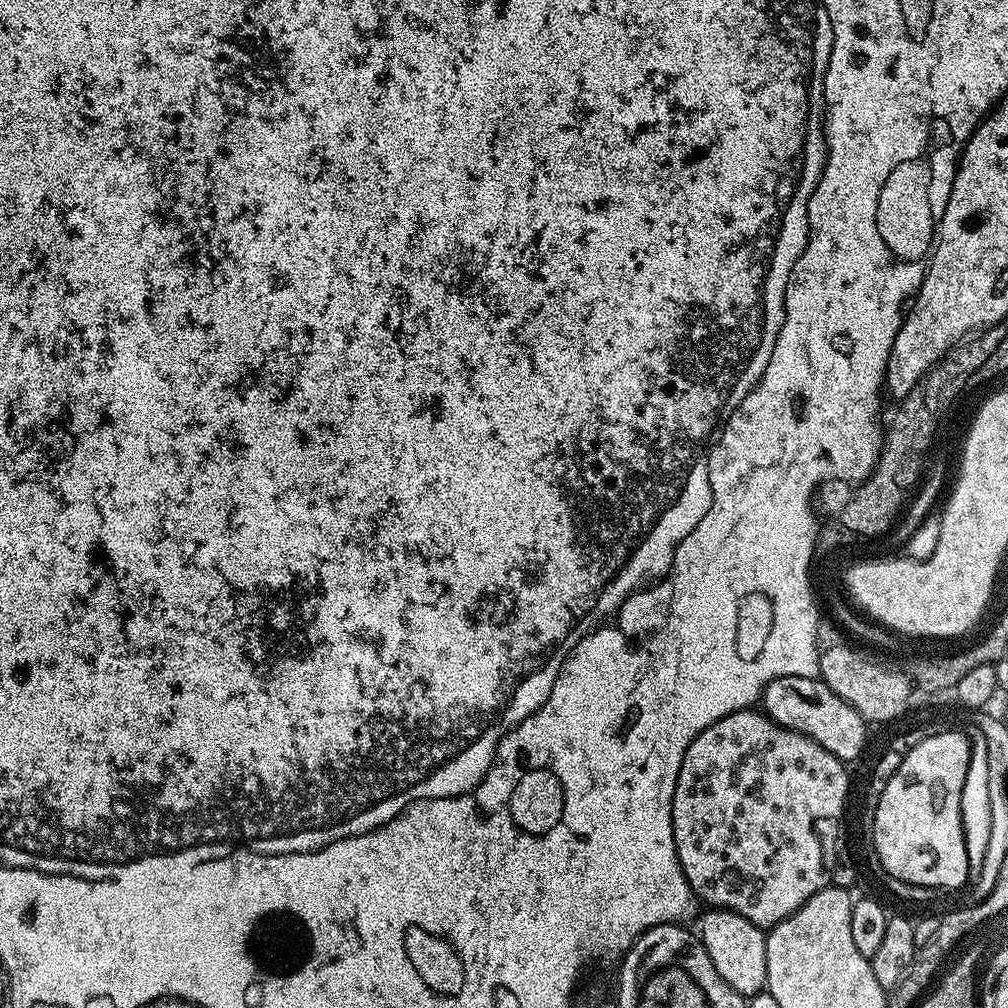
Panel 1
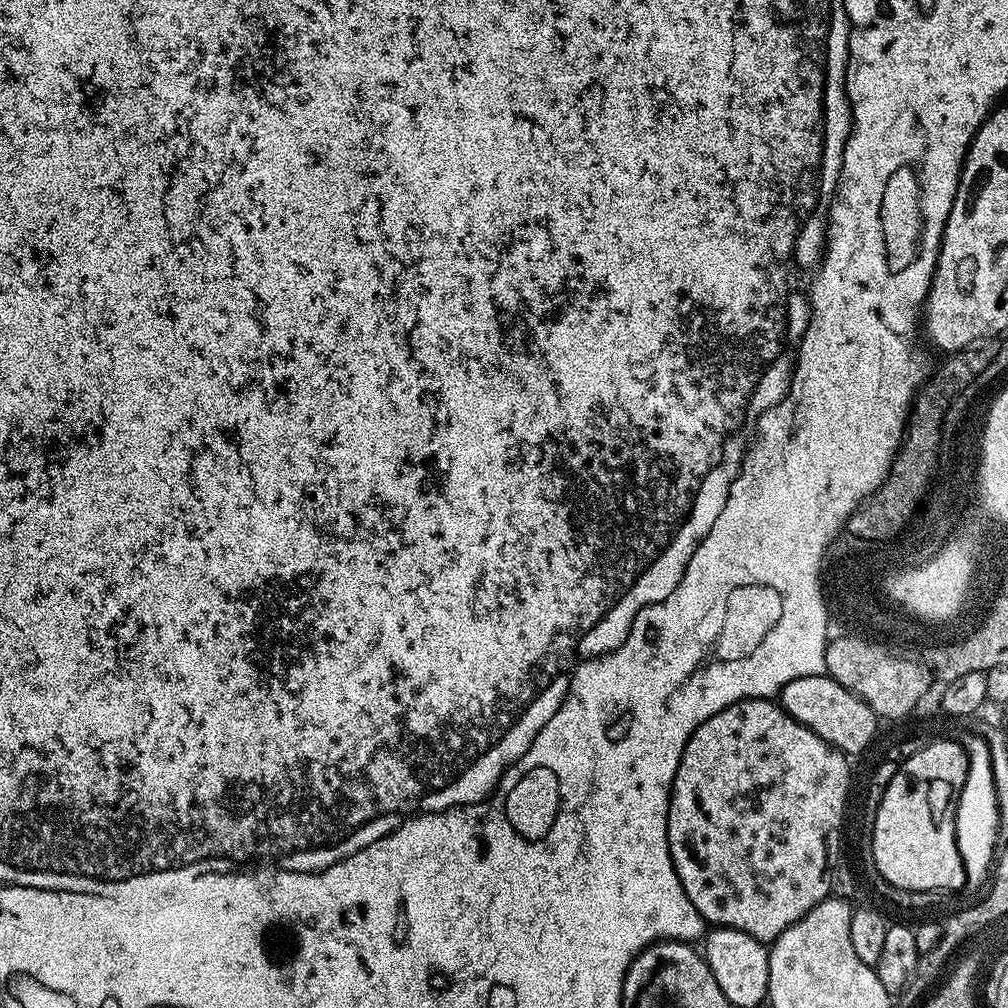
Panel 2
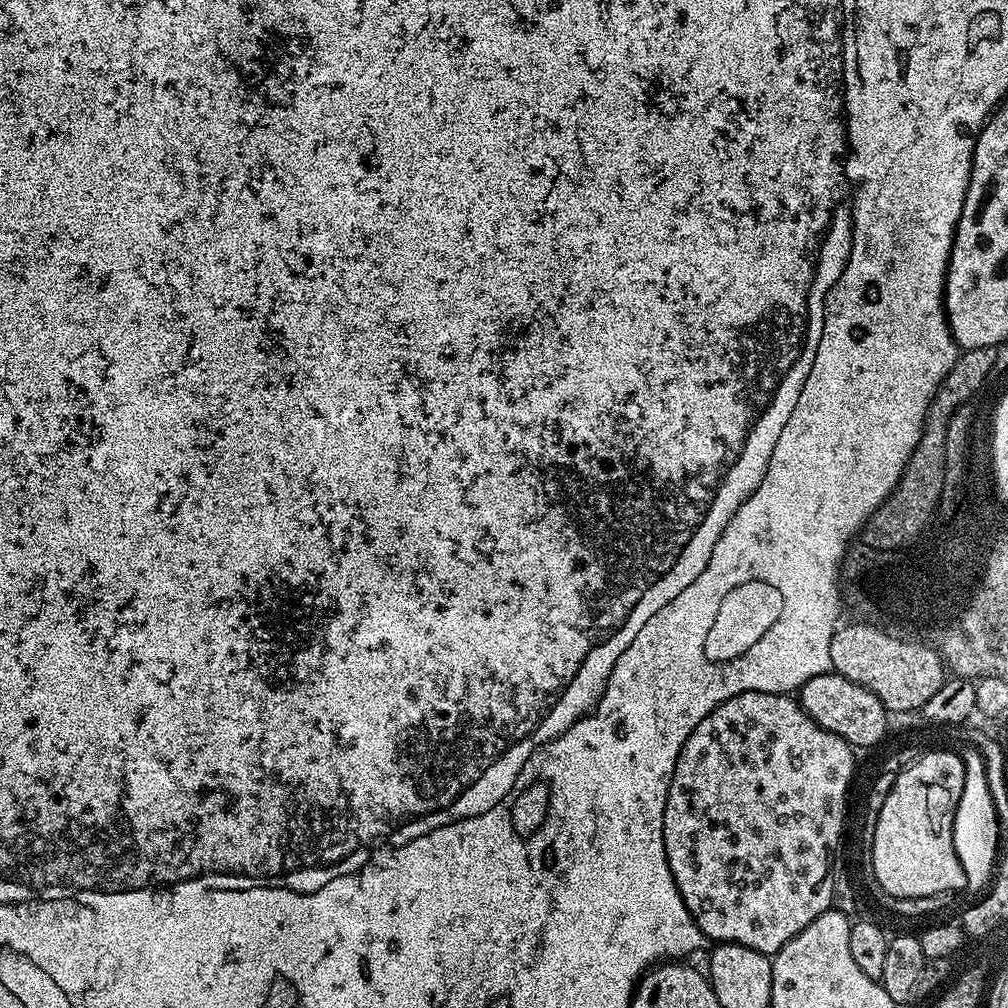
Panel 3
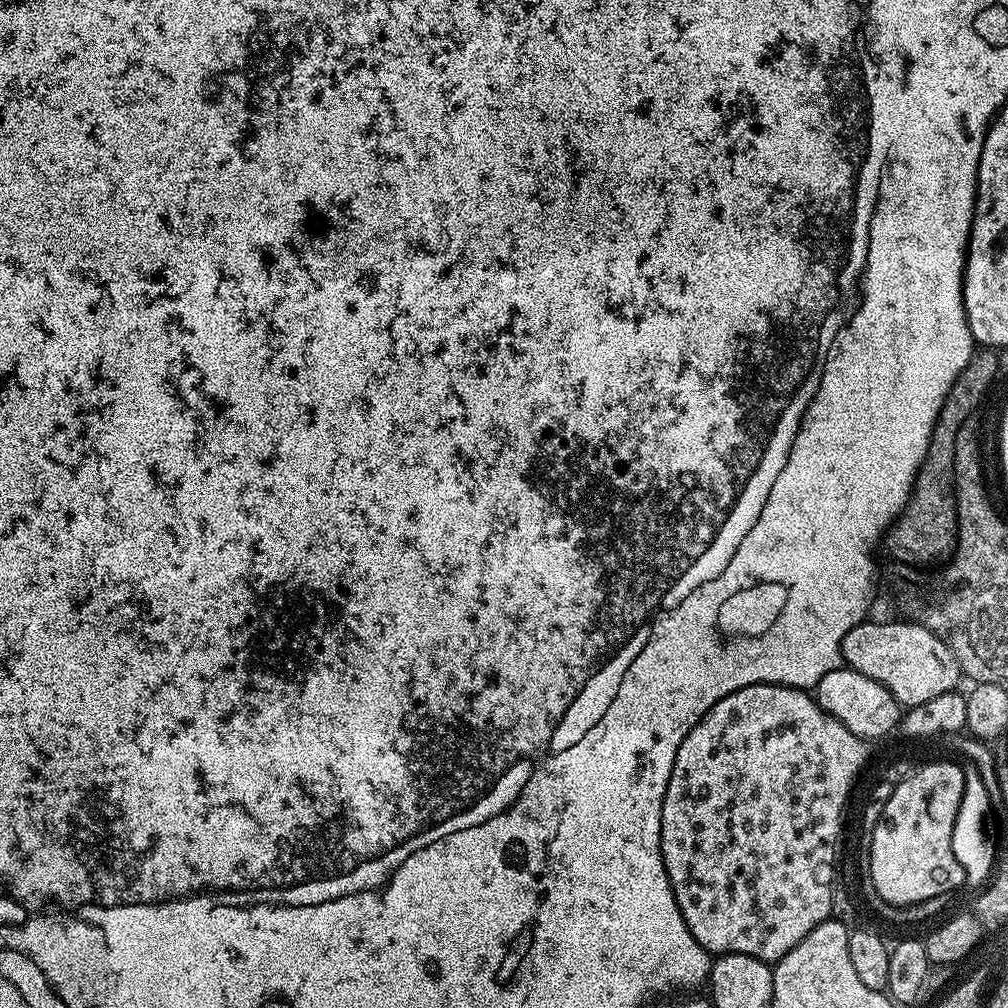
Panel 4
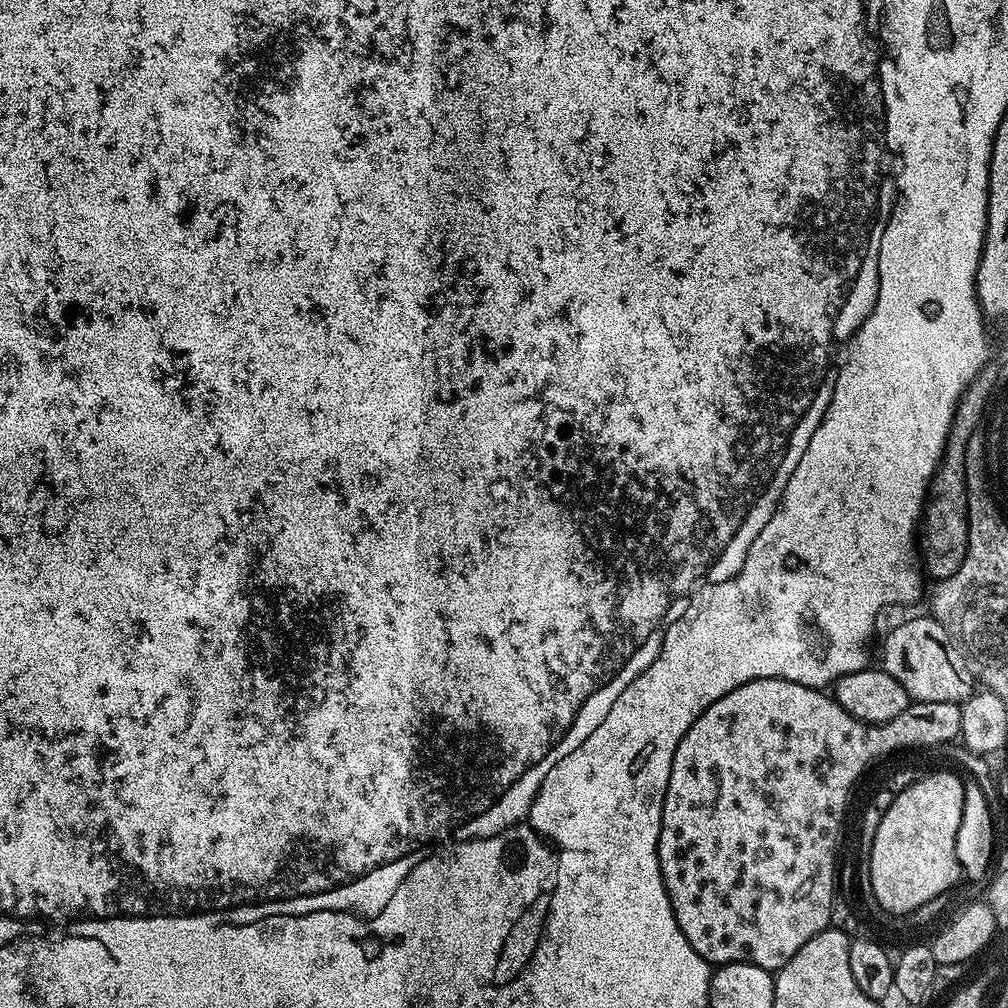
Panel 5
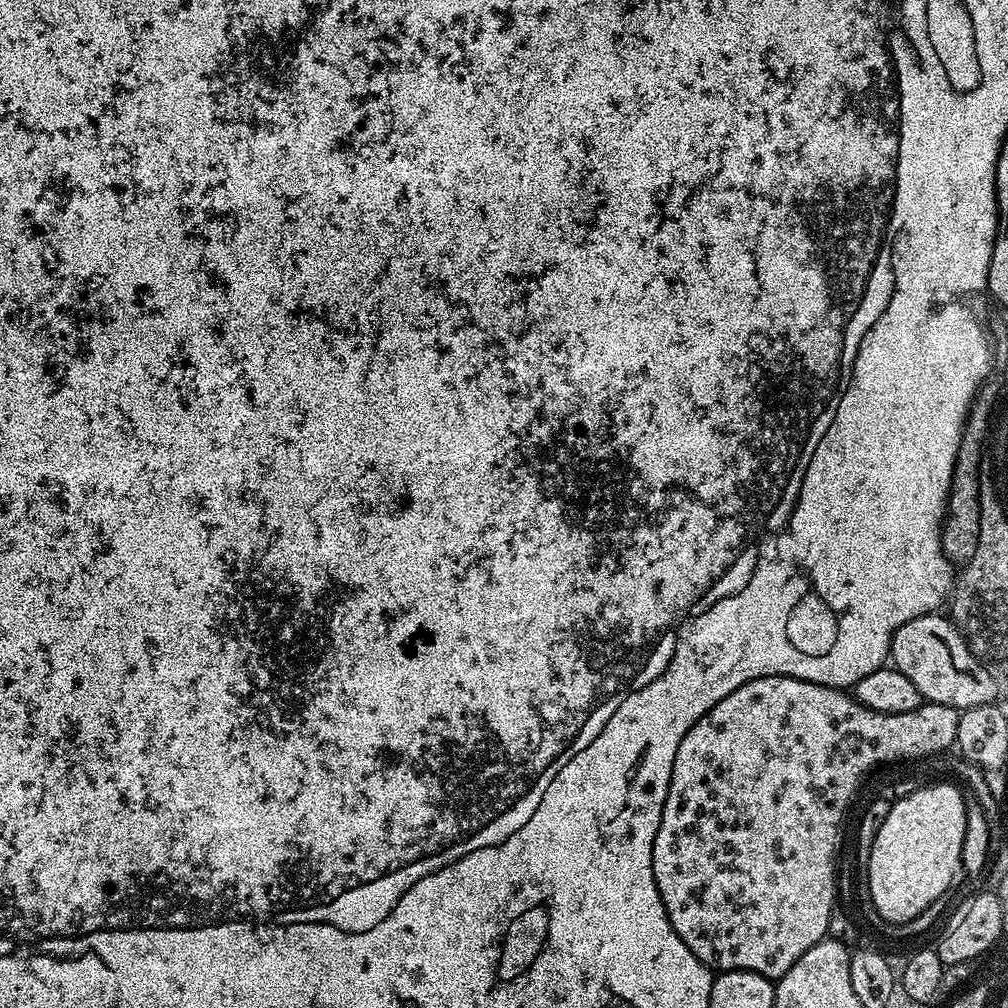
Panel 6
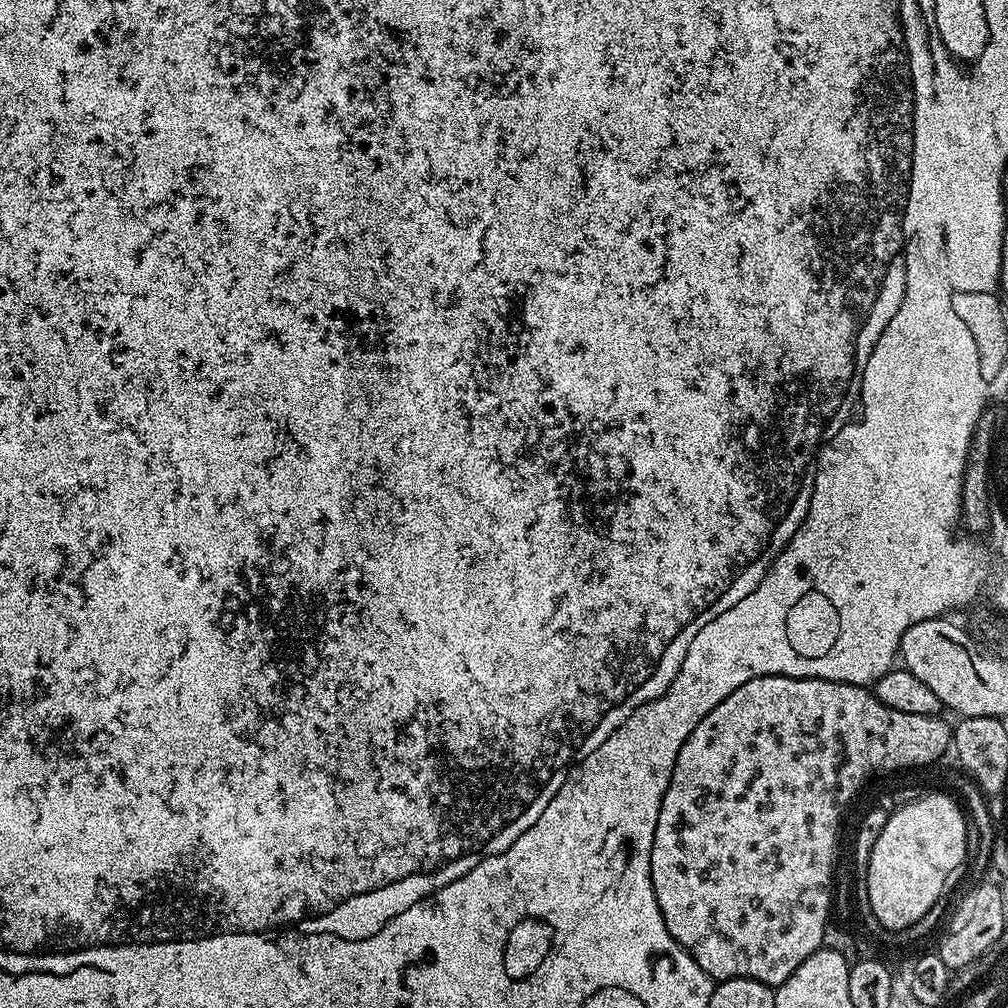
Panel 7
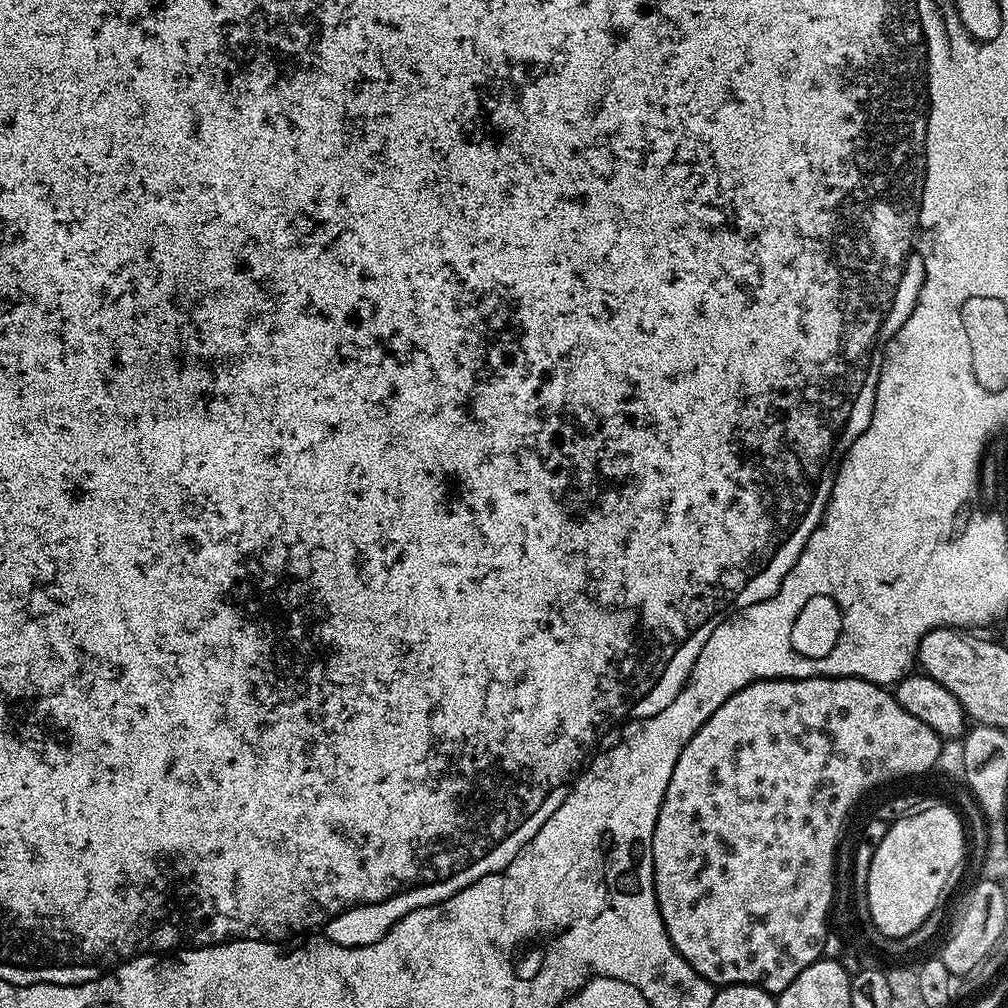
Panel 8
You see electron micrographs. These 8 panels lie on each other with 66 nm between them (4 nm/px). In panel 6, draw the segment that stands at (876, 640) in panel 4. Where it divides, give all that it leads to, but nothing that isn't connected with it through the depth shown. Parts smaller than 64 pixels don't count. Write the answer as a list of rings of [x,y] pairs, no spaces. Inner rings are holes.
[[[940,615],[919,616],[895,632],[890,653],[891,667],[906,674],[906,678],[918,686],[927,703],[957,710],[993,703],[997,699],[997,677],[968,649],[959,628],[951,619]]]

